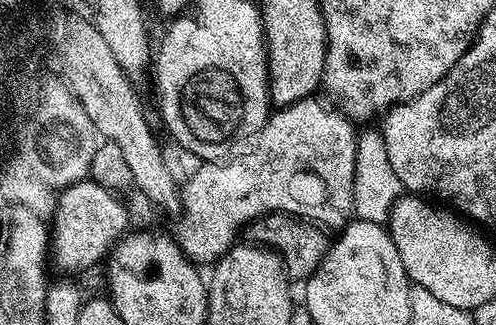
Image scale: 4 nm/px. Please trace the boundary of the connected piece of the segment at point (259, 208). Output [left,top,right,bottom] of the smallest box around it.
[175,99,359,263]

